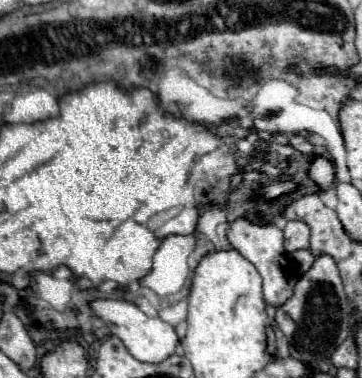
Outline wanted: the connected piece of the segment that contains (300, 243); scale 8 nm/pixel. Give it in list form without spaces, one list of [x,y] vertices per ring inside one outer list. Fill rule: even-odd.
[[[288,221],[284,227],[284,249],[286,253],[294,253],[298,249],[308,249],[310,229],[302,221]]]

